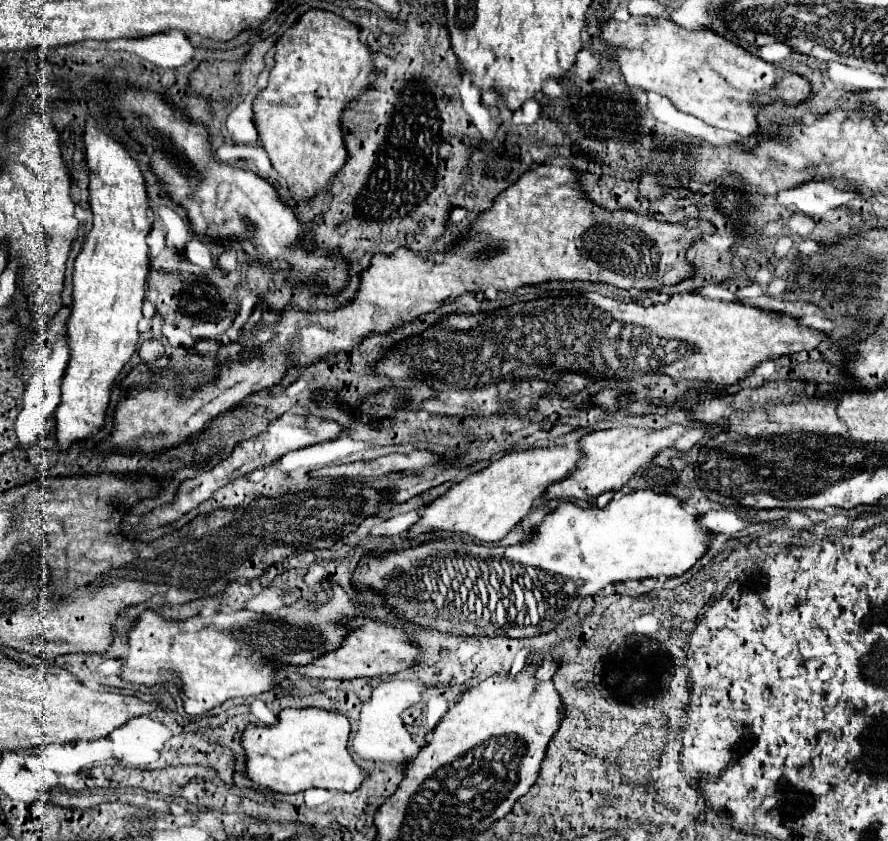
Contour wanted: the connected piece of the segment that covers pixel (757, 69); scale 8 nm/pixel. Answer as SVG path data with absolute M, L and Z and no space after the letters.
M632 16L628 22L610 20L602 26L602 38L608 46L614 46L620 70L630 88L656 92L668 98L680 112L740 136L758 132L760 108L778 100L796 106L812 94L806 78L784 72L714 32L686 30L664 18Z

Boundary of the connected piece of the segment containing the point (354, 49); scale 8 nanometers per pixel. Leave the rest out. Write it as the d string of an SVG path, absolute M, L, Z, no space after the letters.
M308 10L276 42L274 68L270 70L270 82L266 90L256 100L254 120L260 130L264 148L272 160L272 166L286 180L288 188L294 192L298 200L312 198L316 190L328 188L332 176L340 170L340 166L344 166L346 148L340 130L340 116L348 102L352 102L358 94L368 90L372 78L372 54L370 48L360 42L358 28L332 12Z

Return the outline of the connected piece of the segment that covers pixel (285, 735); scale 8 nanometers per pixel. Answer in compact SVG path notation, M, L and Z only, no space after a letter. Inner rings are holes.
M286 708L278 714L278 724L272 728L248 726L242 736L246 750L246 774L256 784L274 792L302 792L308 788L326 788L354 792L368 778L348 752L350 722L344 714L320 708Z

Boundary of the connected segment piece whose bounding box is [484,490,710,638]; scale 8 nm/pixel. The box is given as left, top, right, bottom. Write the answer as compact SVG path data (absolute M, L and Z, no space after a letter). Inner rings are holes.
M634 490L620 498L614 498L604 510L602 508L580 508L572 502L560 502L560 506L546 516L540 530L534 538L522 546L500 546L484 550L488 558L508 558L508 562L520 562L522 566L536 566L552 580L552 590L544 594L544 600L550 598L550 606L546 606L546 616L538 626L514 626L512 636L538 636L554 630L564 618L576 616L578 604L584 596L594 596L602 588L614 582L624 580L644 580L644 578L660 578L660 576L682 576L686 574L710 548L710 532L698 526L698 518L688 514L682 502L672 494L654 494L652 490Z

